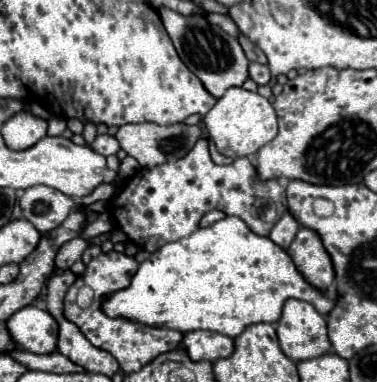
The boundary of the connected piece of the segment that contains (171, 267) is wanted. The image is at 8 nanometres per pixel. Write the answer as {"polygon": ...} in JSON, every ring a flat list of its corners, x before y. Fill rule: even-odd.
{"polygon":[[224,217,206,229,196,229,190,237,166,243,140,263,132,285,124,291,112,293,102,309,108,317,126,317,150,327,168,327,182,333,208,329,226,337,238,337,246,327,256,323,278,323,282,307,288,299,300,299,310,303,320,315,328,315,338,297,328,297,320,289,312,287,304,275,300,275,288,249,276,245,268,237,256,235,240,217]]}

